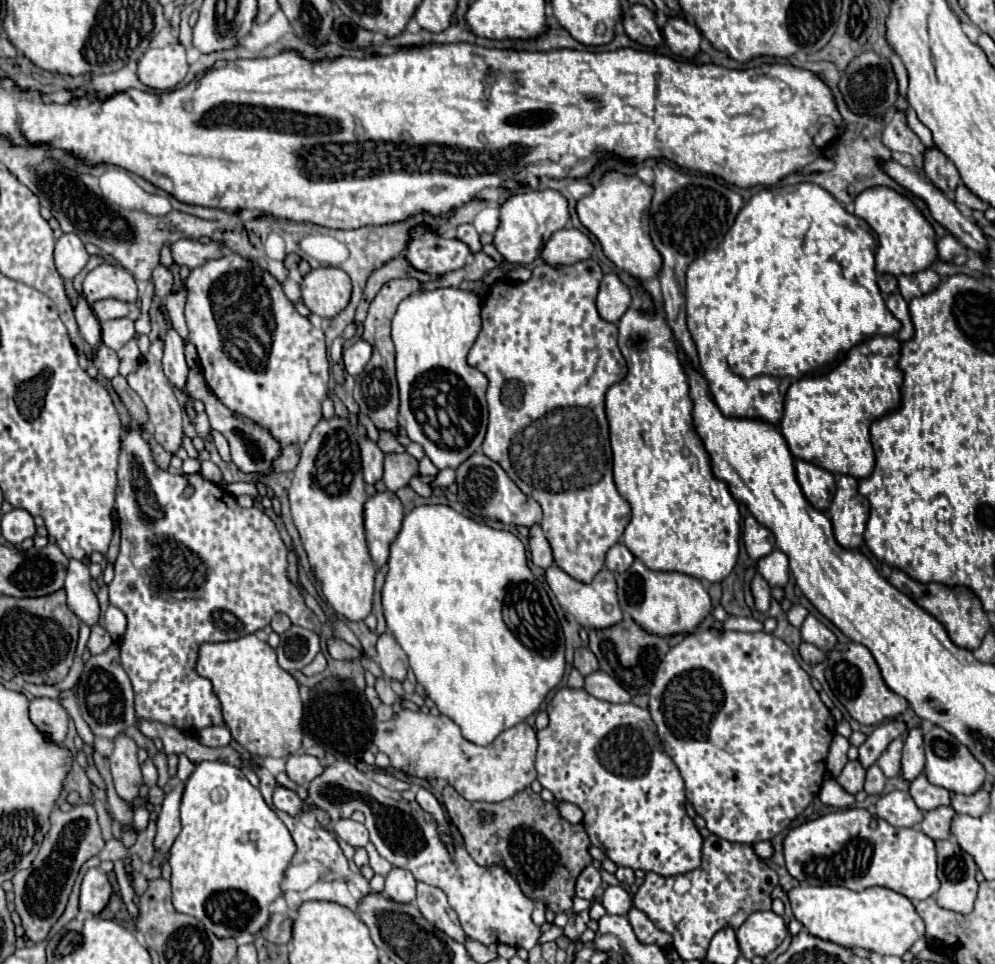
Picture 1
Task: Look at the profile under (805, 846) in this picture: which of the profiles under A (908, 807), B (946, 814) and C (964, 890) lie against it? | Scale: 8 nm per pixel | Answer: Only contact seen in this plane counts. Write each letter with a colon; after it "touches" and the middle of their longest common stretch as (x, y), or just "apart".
A: touches (890, 823)
B: touches (926, 835)
C: touches (936, 872)

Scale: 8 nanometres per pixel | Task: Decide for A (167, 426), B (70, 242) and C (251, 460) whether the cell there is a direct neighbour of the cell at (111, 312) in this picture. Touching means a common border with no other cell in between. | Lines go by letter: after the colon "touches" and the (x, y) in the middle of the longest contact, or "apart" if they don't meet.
A: apart
B: apart
C: apart

